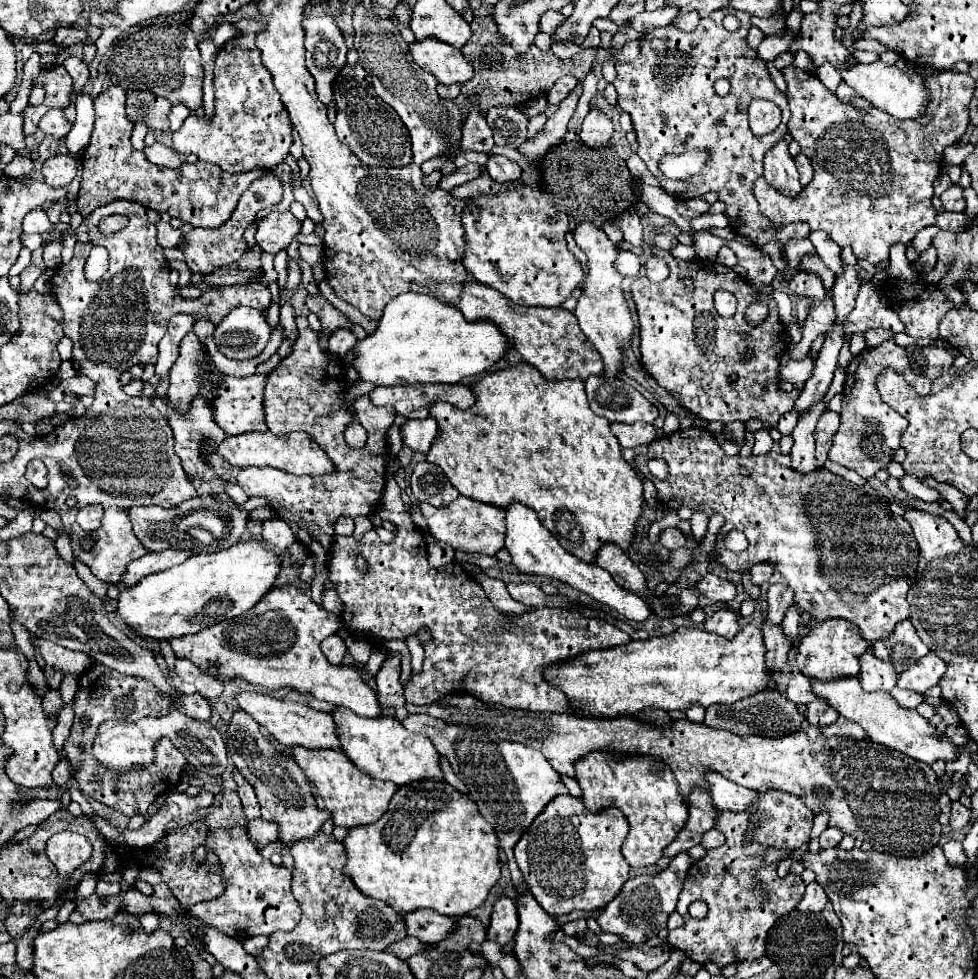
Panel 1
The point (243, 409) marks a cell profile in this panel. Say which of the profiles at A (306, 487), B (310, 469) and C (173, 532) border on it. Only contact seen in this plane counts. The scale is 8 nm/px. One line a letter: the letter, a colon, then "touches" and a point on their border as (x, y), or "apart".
A: touches (263, 403)
B: touches (246, 432)
C: apart

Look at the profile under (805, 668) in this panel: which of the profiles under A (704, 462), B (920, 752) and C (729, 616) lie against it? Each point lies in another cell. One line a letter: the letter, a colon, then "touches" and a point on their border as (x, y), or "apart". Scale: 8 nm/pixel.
A: touches (848, 621)
B: touches (835, 679)
C: apart

